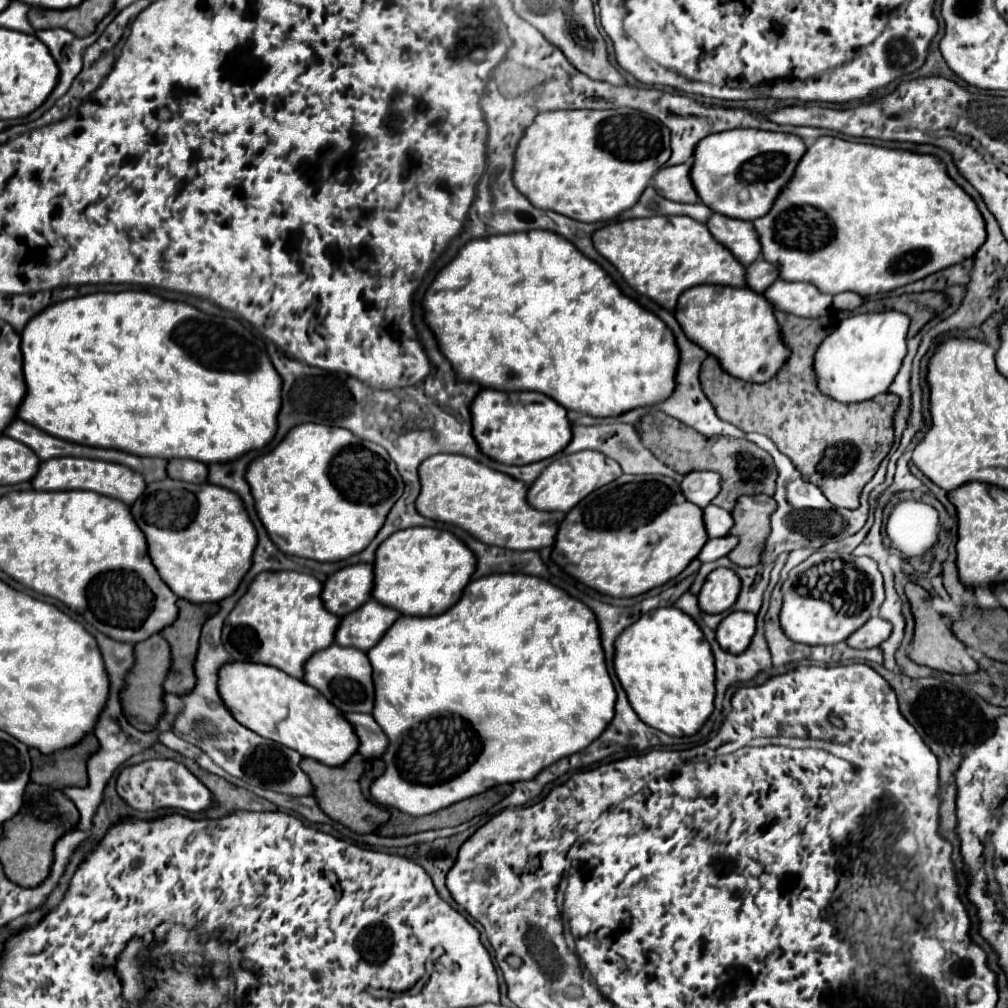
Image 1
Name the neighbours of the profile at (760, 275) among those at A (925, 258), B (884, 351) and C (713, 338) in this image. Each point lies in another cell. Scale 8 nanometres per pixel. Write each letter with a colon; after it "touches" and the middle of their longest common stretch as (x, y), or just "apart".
A: touches (774, 264)
B: apart
C: touches (754, 290)

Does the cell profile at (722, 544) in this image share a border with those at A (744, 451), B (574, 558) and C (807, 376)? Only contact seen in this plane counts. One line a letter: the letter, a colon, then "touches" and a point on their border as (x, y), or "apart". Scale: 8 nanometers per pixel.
A: apart
B: touches (701, 547)
C: apart

